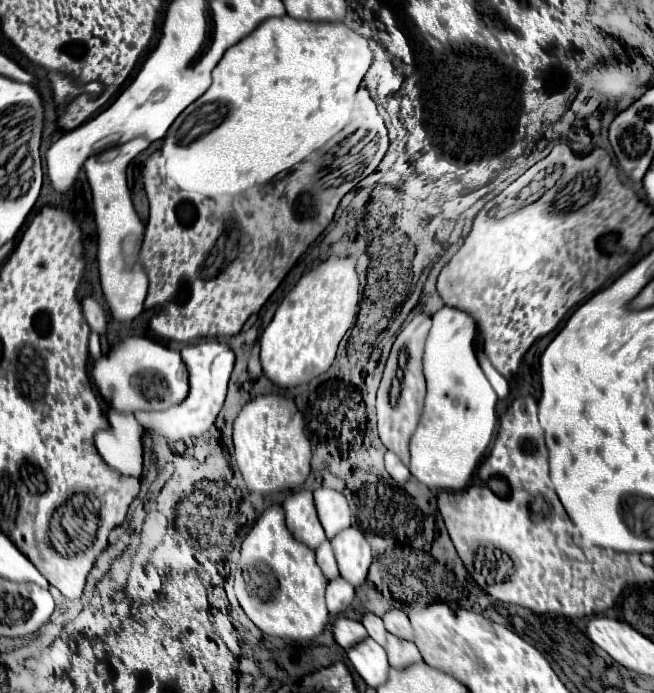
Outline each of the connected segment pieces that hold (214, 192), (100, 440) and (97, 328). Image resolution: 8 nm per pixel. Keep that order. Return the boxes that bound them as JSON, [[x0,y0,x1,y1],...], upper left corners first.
[[161,14,373,198],[95,410,143,480],[83,298,107,336]]

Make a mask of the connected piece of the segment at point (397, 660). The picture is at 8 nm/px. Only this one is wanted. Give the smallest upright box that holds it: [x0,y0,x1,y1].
[385,634,421,668]

